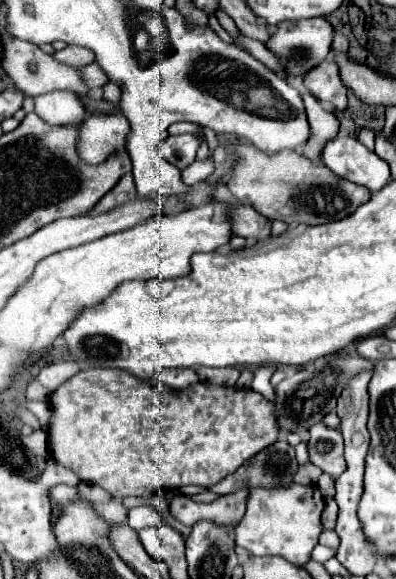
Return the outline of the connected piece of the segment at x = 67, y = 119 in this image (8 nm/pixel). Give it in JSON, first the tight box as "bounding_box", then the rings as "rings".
{"bounding_box":[35,91,85,125],"rings":[[[53,91],[35,99],[35,113],[51,125],[71,125],[83,119],[85,107],[73,91]]]}

